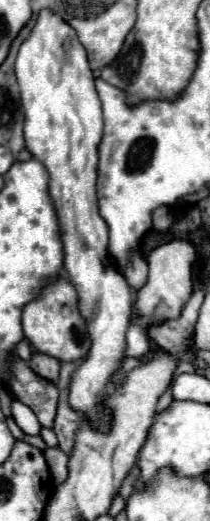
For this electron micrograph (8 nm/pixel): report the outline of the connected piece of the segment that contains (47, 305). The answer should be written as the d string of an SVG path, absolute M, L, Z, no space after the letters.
M59 277L43 287L41 295L23 309L23 333L35 351L53 355L59 361L77 361L89 353L91 339L87 323L79 311L77 291L67 277Z

